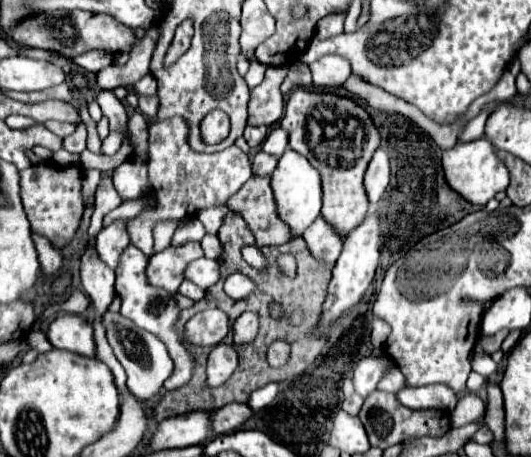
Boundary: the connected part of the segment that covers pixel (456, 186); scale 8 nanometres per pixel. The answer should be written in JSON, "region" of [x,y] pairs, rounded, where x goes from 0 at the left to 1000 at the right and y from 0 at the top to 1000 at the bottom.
{"region":[[[913,302],[879,315],[857,315],[849,328],[838,328],[831,363],[838,376],[838,394],[846,398],[846,411],[879,442],[898,451],[913,451],[936,420],[959,407],[959,376],[951,359],[932,341],[928,315],[917,311]]]}

